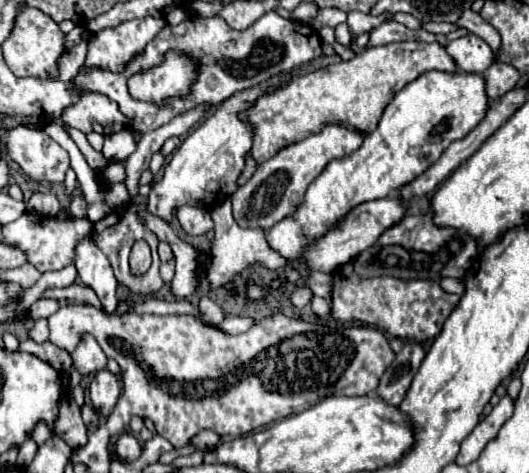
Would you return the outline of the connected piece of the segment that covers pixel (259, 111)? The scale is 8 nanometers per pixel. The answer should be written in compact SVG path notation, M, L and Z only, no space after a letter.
M404 41L370 47L350 61L342 61L314 73L294 77L294 81L270 95L260 97L252 109L242 113L242 117L254 125L254 145L250 155L258 163L268 161L282 147L298 143L318 133L326 125L344 125L354 127L360 133L370 133L376 129L376 123L384 107L392 101L394 93L432 69L456 73L458 65L448 55L446 47L438 45L438 41Z

